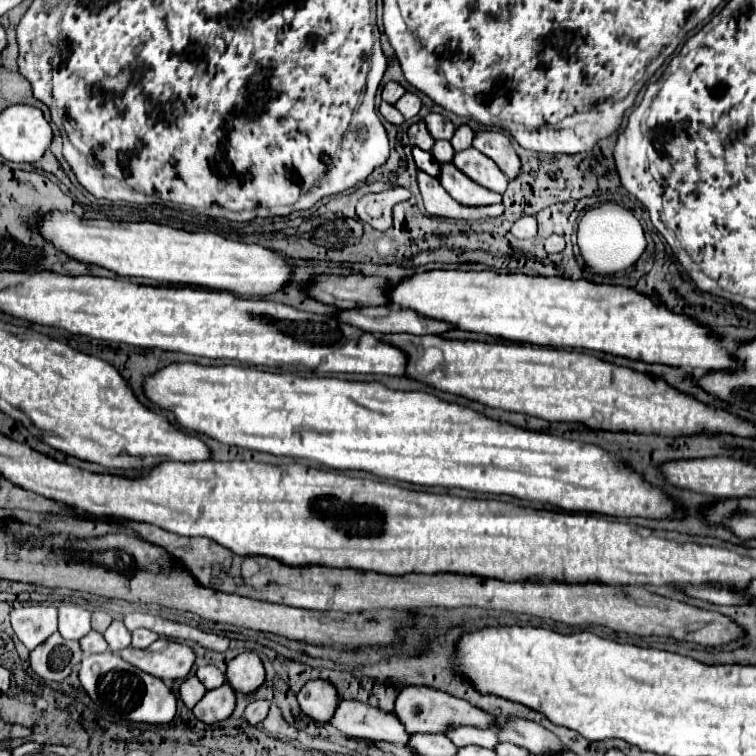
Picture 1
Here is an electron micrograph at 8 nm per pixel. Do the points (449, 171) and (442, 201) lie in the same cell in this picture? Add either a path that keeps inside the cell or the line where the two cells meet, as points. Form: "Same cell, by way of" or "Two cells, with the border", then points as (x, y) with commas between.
Two cells, with the border (438, 177), (445, 191), (455, 201), (463, 205), (485, 206), (502, 204)

